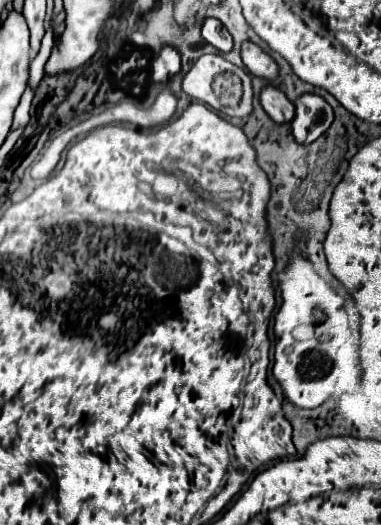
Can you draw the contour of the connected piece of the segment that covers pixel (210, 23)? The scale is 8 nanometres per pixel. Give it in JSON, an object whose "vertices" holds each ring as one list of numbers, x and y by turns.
{"vertices":[[208,18,204,20,202,24,202,36,206,42,210,42,214,48,218,48,220,52,232,52,234,48,234,42,232,42,232,36,228,34,228,30,222,26,220,20,216,18]]}

